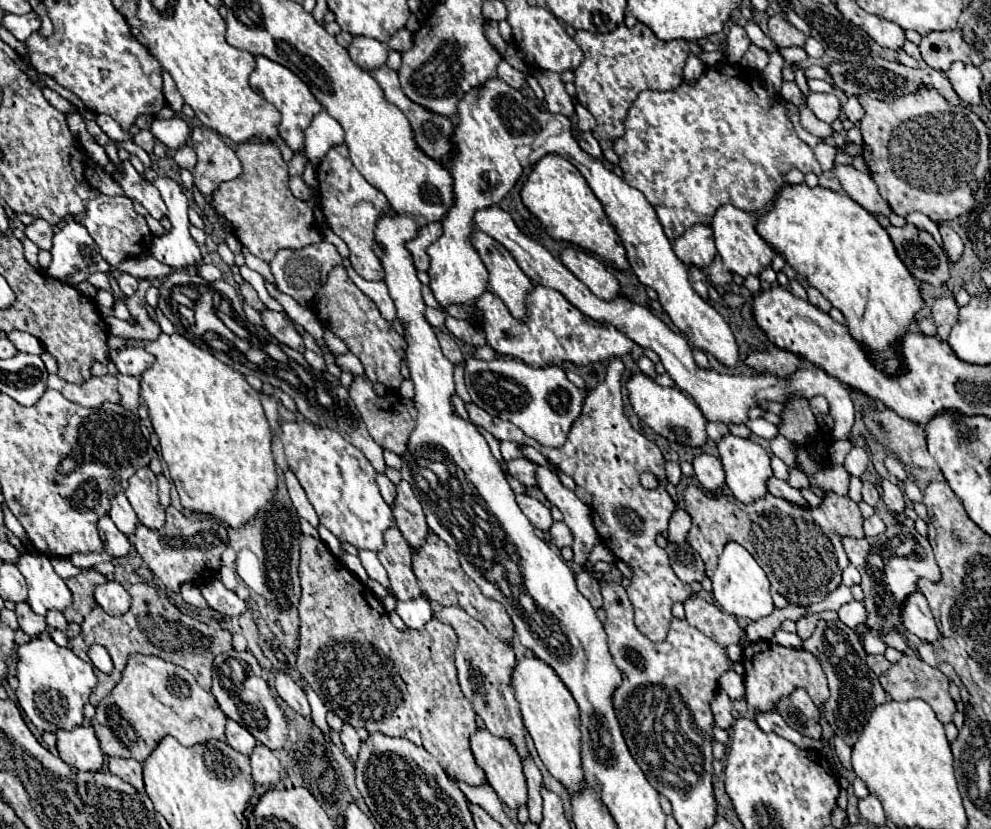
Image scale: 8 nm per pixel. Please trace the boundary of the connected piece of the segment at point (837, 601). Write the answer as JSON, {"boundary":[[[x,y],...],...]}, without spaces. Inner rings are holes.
{"boundary":[[[840,584],[828,598],[824,598],[820,604],[814,604],[814,606],[810,606],[808,610],[806,610],[806,616],[808,614],[818,614],[818,612],[824,612],[824,610],[838,610],[840,606],[844,606],[844,604],[848,604],[848,602],[852,602],[854,598],[852,598],[852,594],[850,594],[850,588],[848,586],[844,586],[844,584]]]}

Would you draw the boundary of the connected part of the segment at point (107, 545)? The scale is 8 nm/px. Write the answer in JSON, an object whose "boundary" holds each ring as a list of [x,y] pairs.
{"boundary":[[[104,514],[104,516],[98,520],[98,532],[100,532],[100,538],[102,538],[102,542],[104,542],[104,552],[108,552],[108,554],[114,556],[114,558],[128,554],[130,542],[128,542],[128,538],[114,526],[114,522],[110,520],[108,514]]]}

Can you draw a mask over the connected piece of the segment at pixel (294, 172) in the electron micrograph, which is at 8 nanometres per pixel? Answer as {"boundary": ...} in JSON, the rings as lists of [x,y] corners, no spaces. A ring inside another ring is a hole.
{"boundary":[[[300,150],[296,158],[288,162],[288,176],[300,176],[304,170],[304,162],[306,162],[306,156],[304,156],[304,150]]]}

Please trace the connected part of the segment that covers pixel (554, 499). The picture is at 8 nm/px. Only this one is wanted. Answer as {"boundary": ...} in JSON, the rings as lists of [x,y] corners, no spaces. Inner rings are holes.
{"boundary":[[[536,466],[534,476],[540,492],[548,498],[550,504],[554,504],[564,514],[564,522],[574,534],[574,546],[572,546],[574,562],[584,564],[594,544],[600,542],[598,532],[594,530],[594,524],[592,524],[590,506],[580,502],[572,490],[564,488],[552,470],[544,466]]]}

